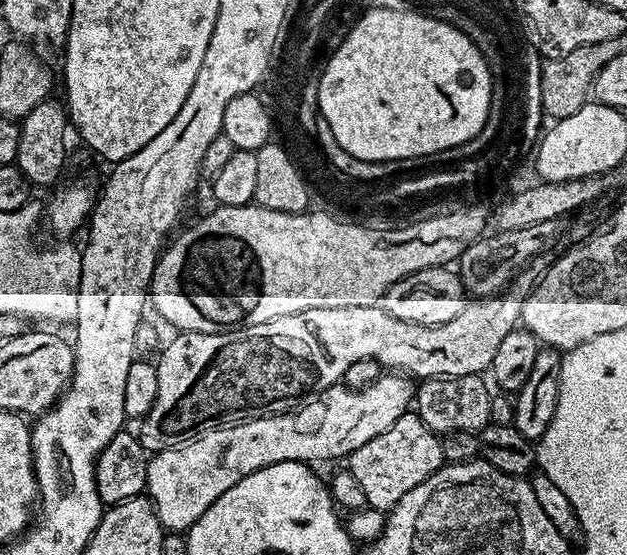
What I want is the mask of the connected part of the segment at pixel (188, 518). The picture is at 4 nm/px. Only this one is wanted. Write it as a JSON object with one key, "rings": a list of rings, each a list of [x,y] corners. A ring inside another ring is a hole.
{"rings":[[[383,373],[365,388],[353,389],[344,385],[327,387],[314,397],[308,398],[302,405],[284,411],[282,415],[260,415],[257,419],[244,419],[241,423],[216,427],[180,443],[177,447],[166,447],[163,451],[154,452],[147,461],[146,494],[168,532],[186,532],[198,521],[201,513],[205,513],[205,509],[209,509],[209,505],[213,505],[213,501],[221,497],[221,493],[233,489],[237,481],[257,469],[281,461],[310,464],[315,461],[311,459],[351,456],[354,451],[361,449],[361,445],[365,445],[365,441],[373,441],[377,433],[385,433],[385,429],[389,429],[389,425],[393,425],[397,417],[408,414],[416,393],[416,388],[413,383],[411,387],[410,382],[412,383],[412,380],[406,374]]]}

